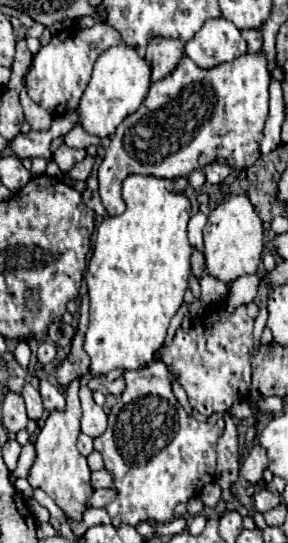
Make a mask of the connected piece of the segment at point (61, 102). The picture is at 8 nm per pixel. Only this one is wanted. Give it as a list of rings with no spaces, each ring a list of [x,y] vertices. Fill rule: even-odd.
[[[98,22],[92,28],[66,28],[62,32],[58,32],[56,36],[52,36],[52,40],[42,46],[38,50],[38,54],[34,56],[32,68],[28,72],[26,78],[26,90],[28,96],[42,108],[46,108],[52,114],[62,114],[66,110],[76,110],[80,96],[90,80],[90,72],[94,62],[98,60],[98,56],[102,52],[106,52],[108,48],[116,46],[116,44],[126,44],[122,40],[122,36],[104,22]]]

